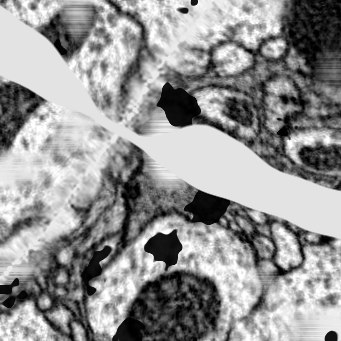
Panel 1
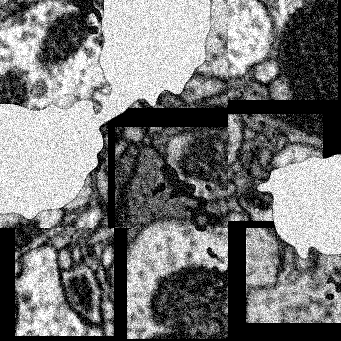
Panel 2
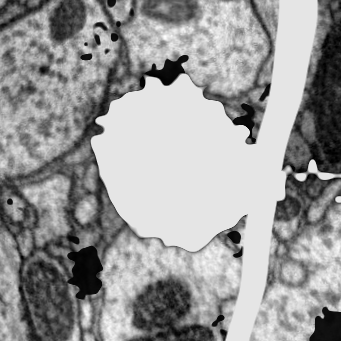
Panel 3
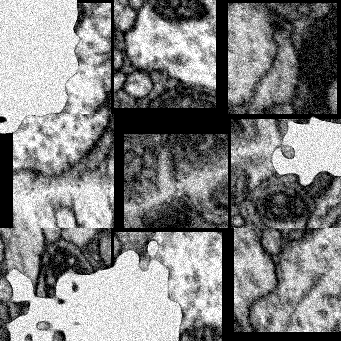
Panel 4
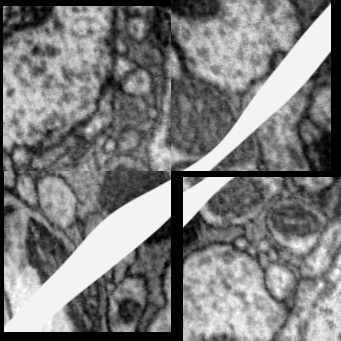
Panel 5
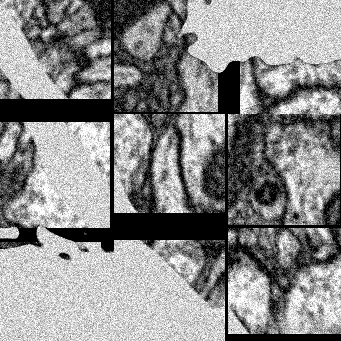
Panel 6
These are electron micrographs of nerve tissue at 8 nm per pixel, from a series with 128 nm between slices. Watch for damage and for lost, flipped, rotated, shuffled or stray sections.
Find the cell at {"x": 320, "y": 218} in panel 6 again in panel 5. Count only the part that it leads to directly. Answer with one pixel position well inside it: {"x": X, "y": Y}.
{"x": 283, "y": 149}

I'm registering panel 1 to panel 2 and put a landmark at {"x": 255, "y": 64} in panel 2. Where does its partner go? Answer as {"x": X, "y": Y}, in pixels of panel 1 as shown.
{"x": 273, "y": 50}

